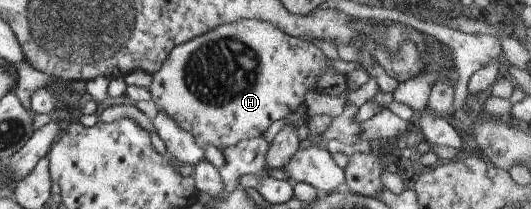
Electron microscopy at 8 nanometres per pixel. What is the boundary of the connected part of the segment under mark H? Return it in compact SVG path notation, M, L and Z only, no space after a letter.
M241 19L233 23L217 26L215 29L198 35L189 41L173 46L173 49L169 50L169 55L167 55L163 63L161 63L161 67L155 73L151 74L152 78L148 90L151 94L151 100L153 100L153 103L157 106L158 111L165 113L167 117L173 120L175 125L178 125L183 131L187 131L199 147L204 147L209 144L222 152L223 149L229 149L229 147L237 145L239 141L245 141L245 139L251 139L252 137L262 137L263 131L265 131L271 123L279 119L284 119L292 112L295 112L297 107L304 103L304 94L308 90L314 89L314 91L319 91L320 88L317 87L317 77L321 77L321 73L325 73L325 71L337 73L330 65L329 59L323 55L319 48L309 43L309 41L303 41L299 37L287 35L287 33L283 33L281 29L277 29L269 22L259 19Z

